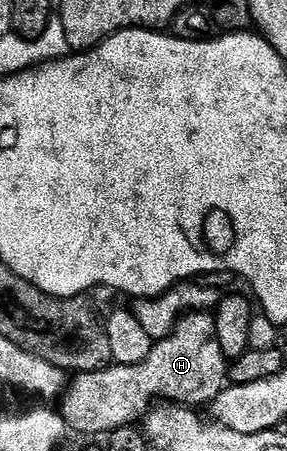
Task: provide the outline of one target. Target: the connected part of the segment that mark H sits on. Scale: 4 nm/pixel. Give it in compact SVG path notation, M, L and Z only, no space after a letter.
M196 311L191 315L181 317L180 322L176 324L175 331L169 337L155 342L150 355L141 365L113 363L100 373L73 376L62 394L62 402L64 401L62 416L69 430L76 432L77 429L80 433L107 435L114 429L123 429L139 422L157 399L164 403L175 403L189 407L201 407L200 405L204 404L207 406L215 401L219 393L226 388L229 364L229 358L225 357L222 347L216 342L215 316L204 311Z

